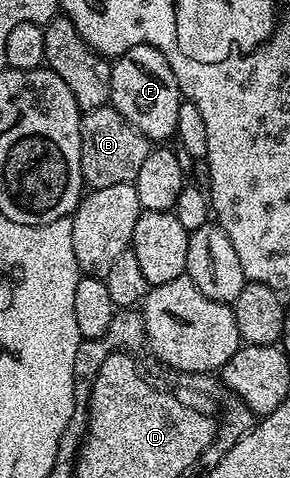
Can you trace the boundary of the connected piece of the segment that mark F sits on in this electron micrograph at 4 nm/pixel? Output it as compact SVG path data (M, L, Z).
M138 44L119 55L112 62L110 92L110 105L129 125L153 143L163 143L160 142L163 138L171 139L175 135L182 95L174 76L174 68L170 68L170 60L166 60L158 48L150 44Z

